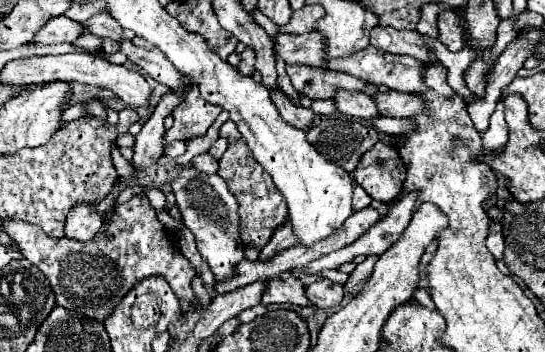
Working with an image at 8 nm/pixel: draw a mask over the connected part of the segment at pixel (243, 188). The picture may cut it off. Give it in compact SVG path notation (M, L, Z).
M235 140L229 144L227 152L219 160L217 174L227 182L229 192L239 202L239 236L245 246L263 248L269 238L273 236L275 228L281 226L287 218L287 204L283 200L283 194L273 184L271 176L261 170L261 164L253 158L253 152L249 152L249 146L245 140Z

